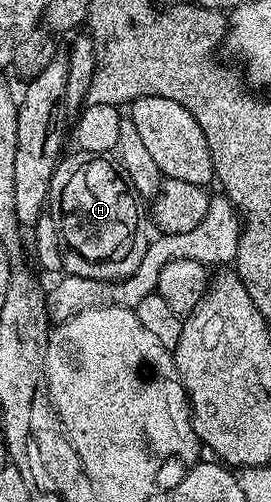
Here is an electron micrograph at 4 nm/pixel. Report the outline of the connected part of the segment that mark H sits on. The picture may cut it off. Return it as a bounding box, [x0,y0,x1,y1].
[51,152,143,281]

